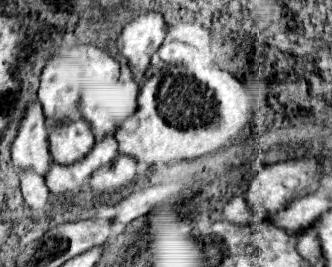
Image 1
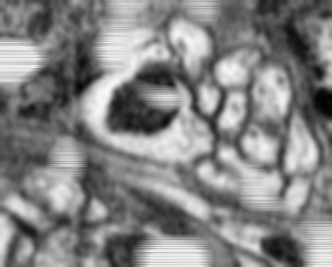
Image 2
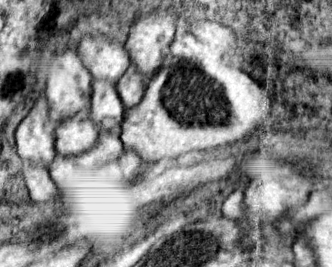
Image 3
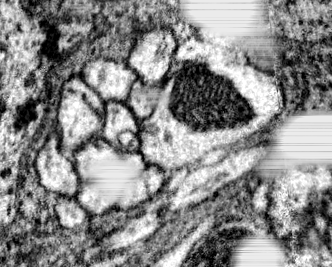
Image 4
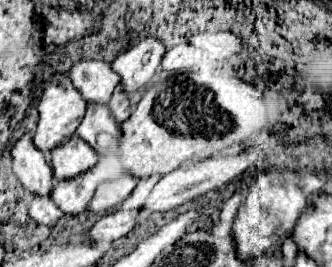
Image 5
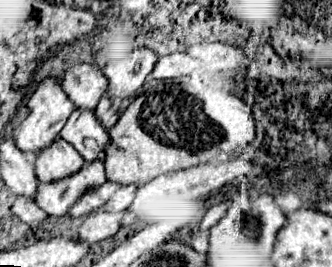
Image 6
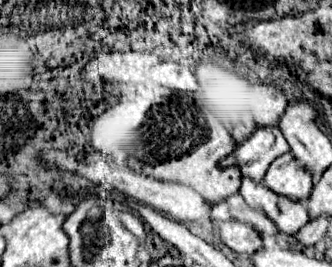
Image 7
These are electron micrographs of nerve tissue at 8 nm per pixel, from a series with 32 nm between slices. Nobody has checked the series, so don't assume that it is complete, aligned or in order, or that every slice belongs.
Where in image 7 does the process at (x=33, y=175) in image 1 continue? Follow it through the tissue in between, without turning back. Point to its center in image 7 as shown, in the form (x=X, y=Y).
(x=309, y=235)

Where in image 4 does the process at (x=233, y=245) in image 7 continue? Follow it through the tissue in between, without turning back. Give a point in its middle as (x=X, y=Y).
(x=139, y=230)

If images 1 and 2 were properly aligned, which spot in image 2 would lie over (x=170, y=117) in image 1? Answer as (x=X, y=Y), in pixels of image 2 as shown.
(x=161, y=117)

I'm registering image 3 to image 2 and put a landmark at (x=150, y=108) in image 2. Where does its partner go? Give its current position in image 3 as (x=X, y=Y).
(x=188, y=100)

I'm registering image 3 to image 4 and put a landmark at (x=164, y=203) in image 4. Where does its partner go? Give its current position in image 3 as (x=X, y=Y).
(x=136, y=194)

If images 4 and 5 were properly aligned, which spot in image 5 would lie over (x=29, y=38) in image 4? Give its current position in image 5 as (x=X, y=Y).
(x=18, y=27)

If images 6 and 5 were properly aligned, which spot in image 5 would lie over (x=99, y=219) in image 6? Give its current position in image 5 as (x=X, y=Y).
(x=119, y=216)

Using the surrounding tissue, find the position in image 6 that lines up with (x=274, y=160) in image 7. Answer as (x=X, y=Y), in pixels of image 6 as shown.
(x=72, y=147)

